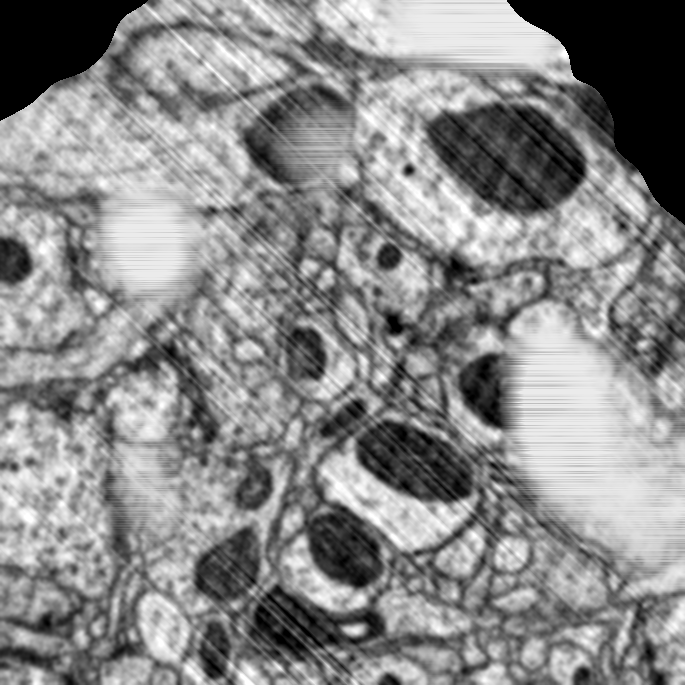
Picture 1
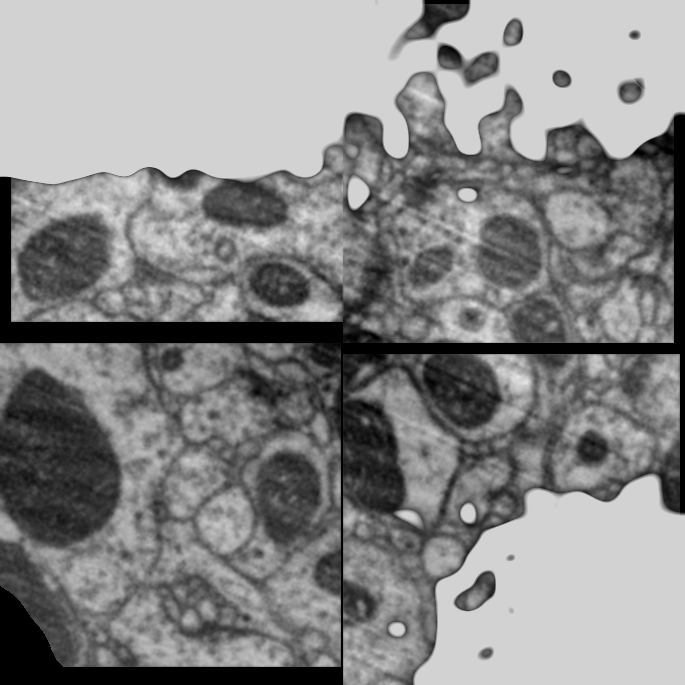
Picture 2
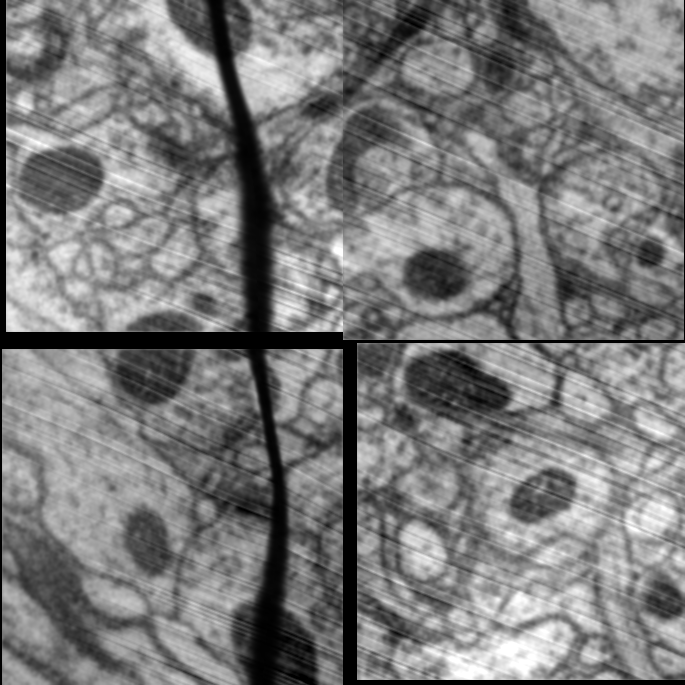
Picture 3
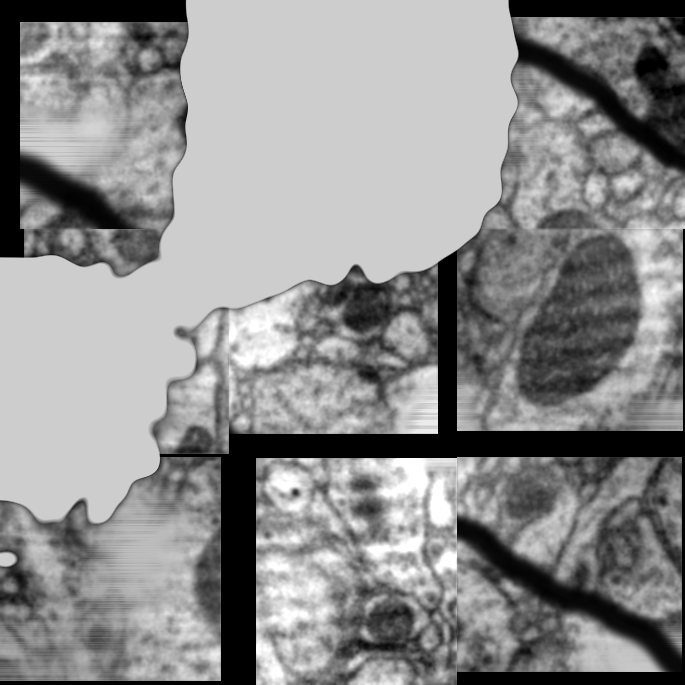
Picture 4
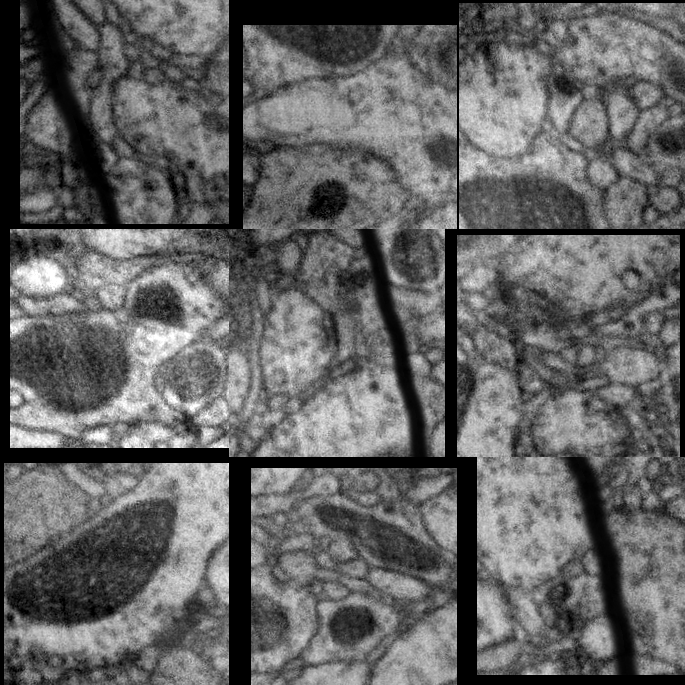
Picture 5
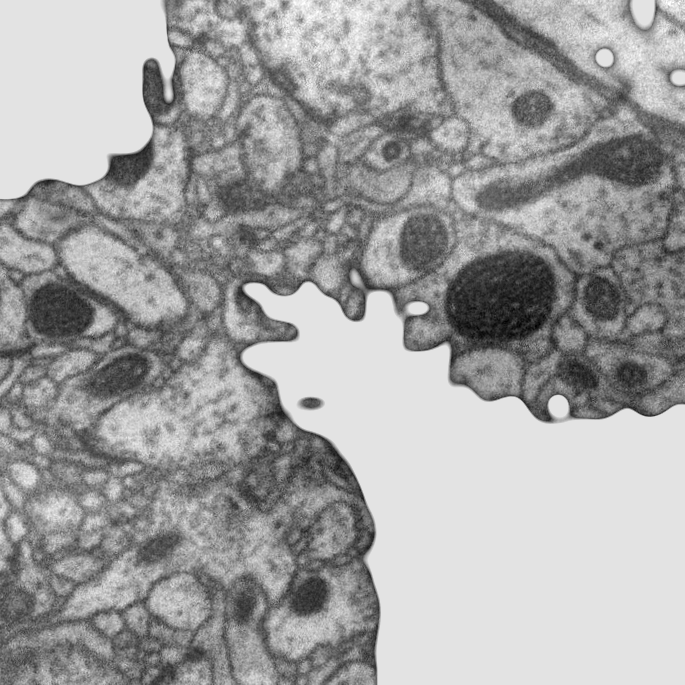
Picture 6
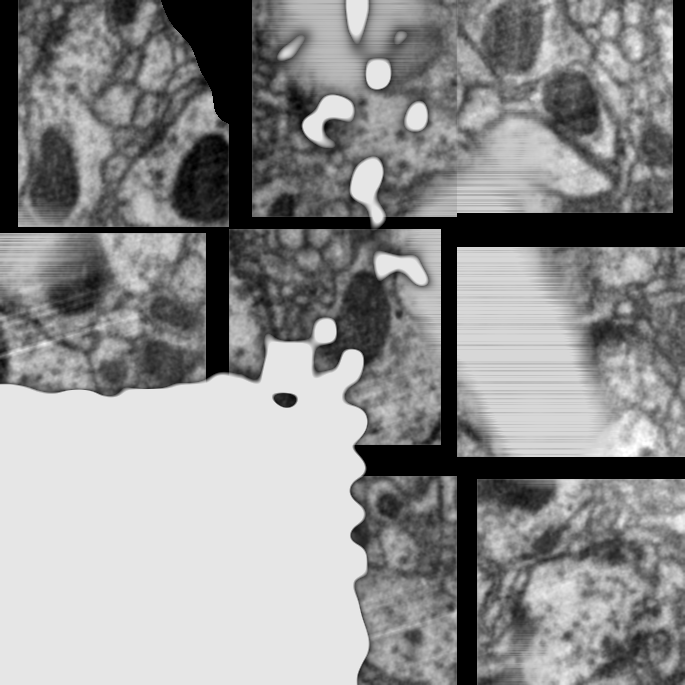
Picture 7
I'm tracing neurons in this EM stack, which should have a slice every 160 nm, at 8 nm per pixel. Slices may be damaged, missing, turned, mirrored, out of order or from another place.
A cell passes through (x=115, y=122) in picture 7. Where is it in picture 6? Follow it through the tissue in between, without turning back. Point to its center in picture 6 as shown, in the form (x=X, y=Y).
(x=252, y=668)

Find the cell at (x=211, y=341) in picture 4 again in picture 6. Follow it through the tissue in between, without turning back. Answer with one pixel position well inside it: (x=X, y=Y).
(x=0, y=240)

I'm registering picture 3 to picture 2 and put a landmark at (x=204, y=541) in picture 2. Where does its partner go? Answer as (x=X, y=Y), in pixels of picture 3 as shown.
(x=409, y=582)

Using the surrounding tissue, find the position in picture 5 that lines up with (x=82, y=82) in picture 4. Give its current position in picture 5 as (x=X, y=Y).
(x=265, y=99)

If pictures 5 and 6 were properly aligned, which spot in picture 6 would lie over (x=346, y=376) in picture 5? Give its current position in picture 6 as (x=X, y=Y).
(x=319, y=113)

